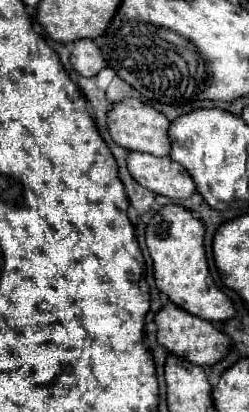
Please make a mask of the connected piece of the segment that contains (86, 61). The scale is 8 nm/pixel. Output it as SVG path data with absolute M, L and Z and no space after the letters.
M78 39L72 43L70 63L84 77L92 77L102 67L106 67L106 63L104 63L104 59L102 59L102 55L92 39Z

